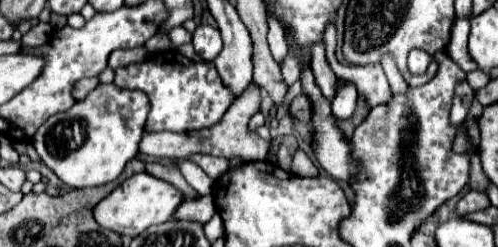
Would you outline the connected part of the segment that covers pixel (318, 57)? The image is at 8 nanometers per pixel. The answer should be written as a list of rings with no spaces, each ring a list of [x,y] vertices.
[[[319,41],[319,45],[313,45],[311,47],[311,69],[313,69],[315,81],[321,87],[323,95],[329,101],[333,101],[337,89],[341,87],[341,81],[339,81],[339,77],[333,73],[333,69],[327,63],[327,57],[325,57],[325,41]]]

